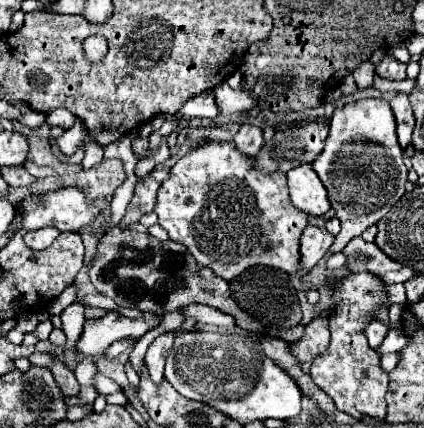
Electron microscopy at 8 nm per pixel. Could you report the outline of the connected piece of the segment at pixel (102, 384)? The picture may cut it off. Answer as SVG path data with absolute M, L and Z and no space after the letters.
M96 374L94 384L96 384L98 394L102 394L102 396L108 396L108 394L112 394L112 392L124 392L124 388L122 388L118 382L114 382L114 380L110 380L110 378L102 376L102 374Z

